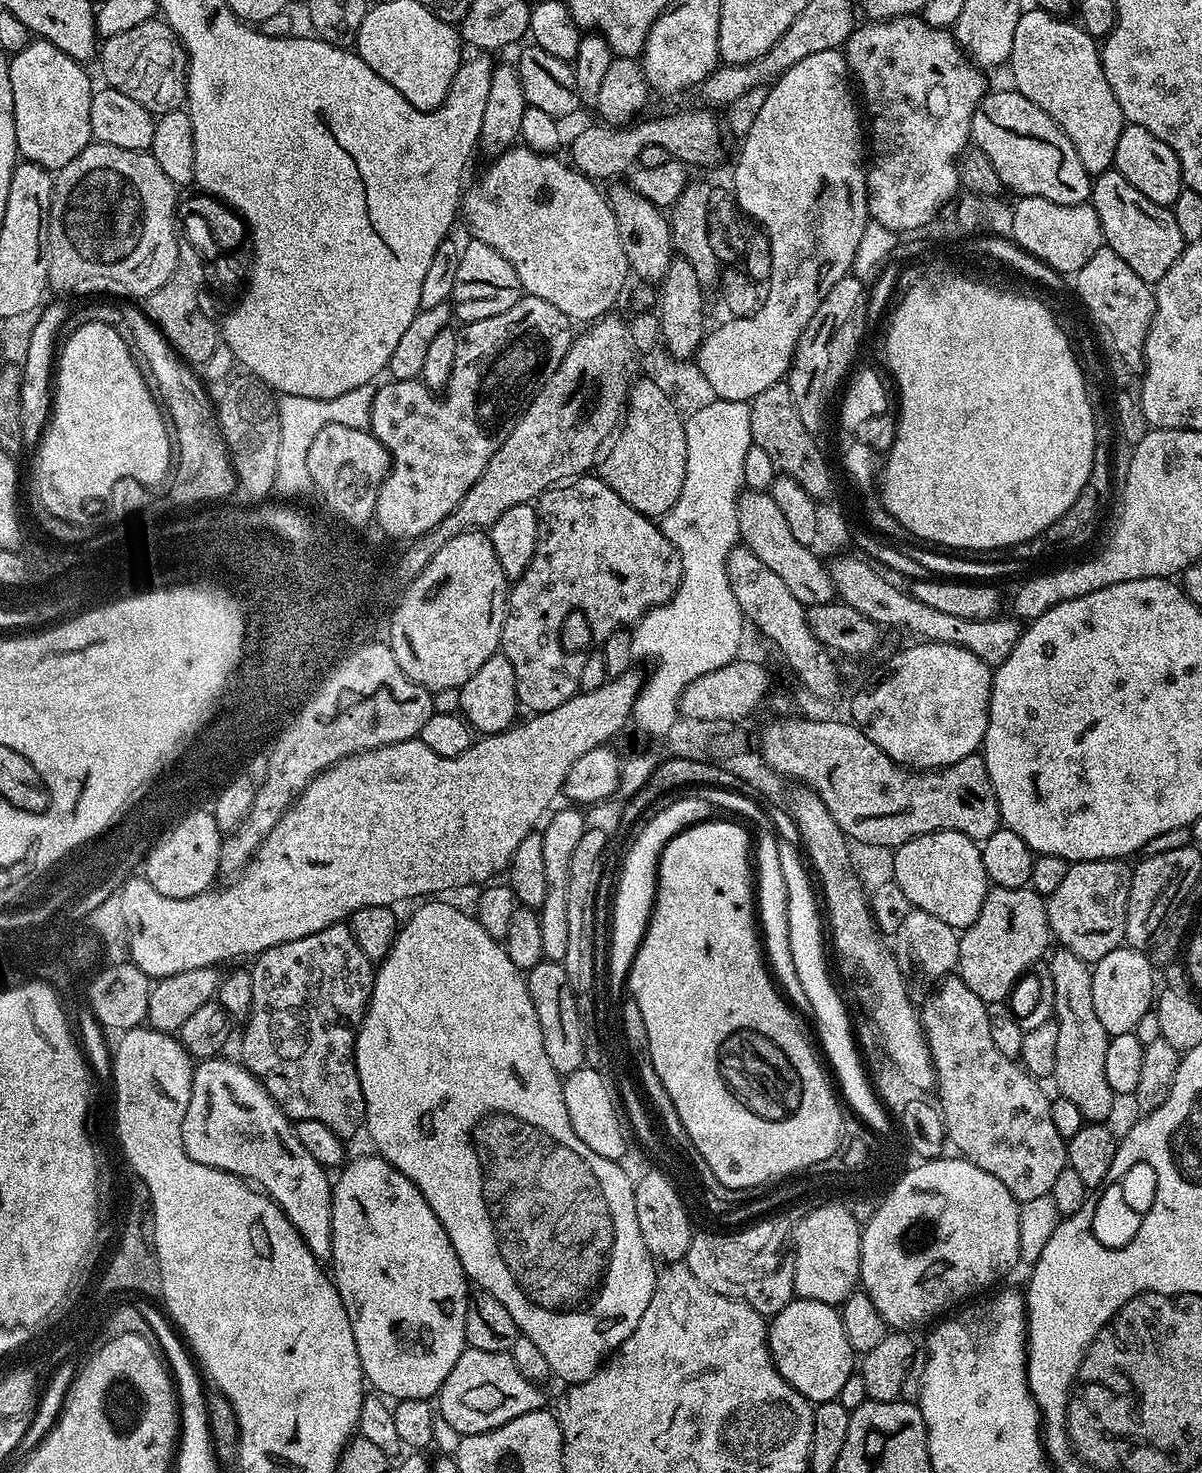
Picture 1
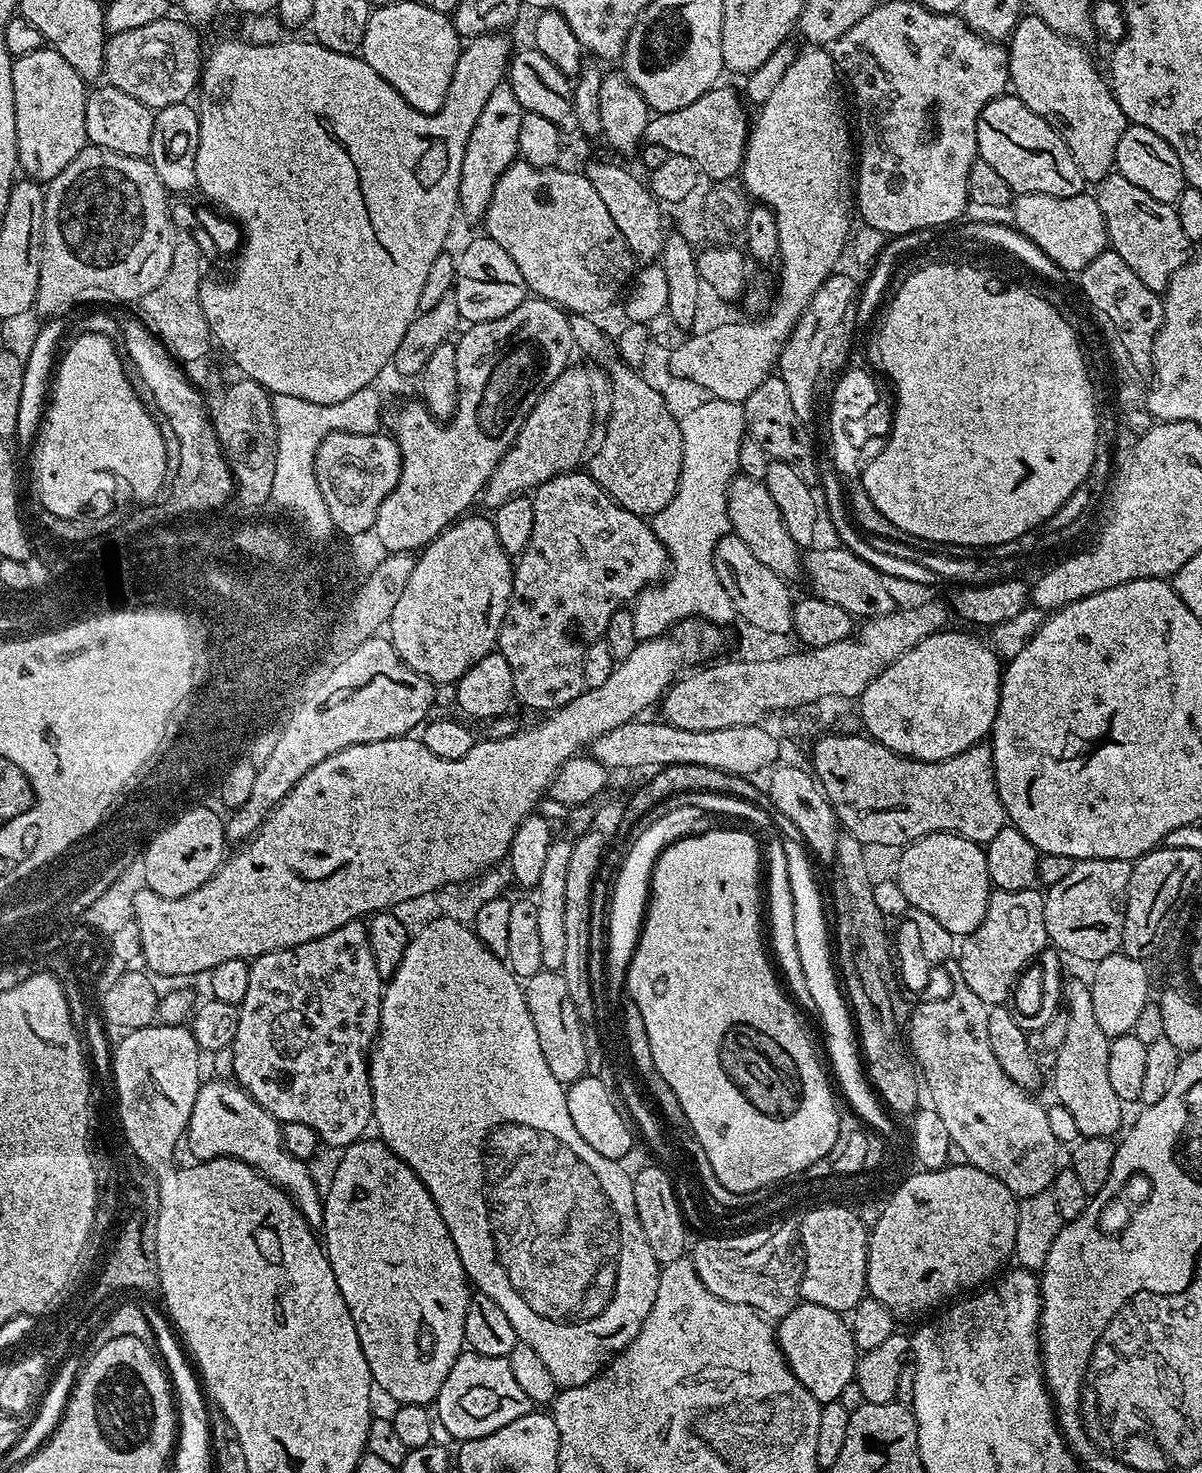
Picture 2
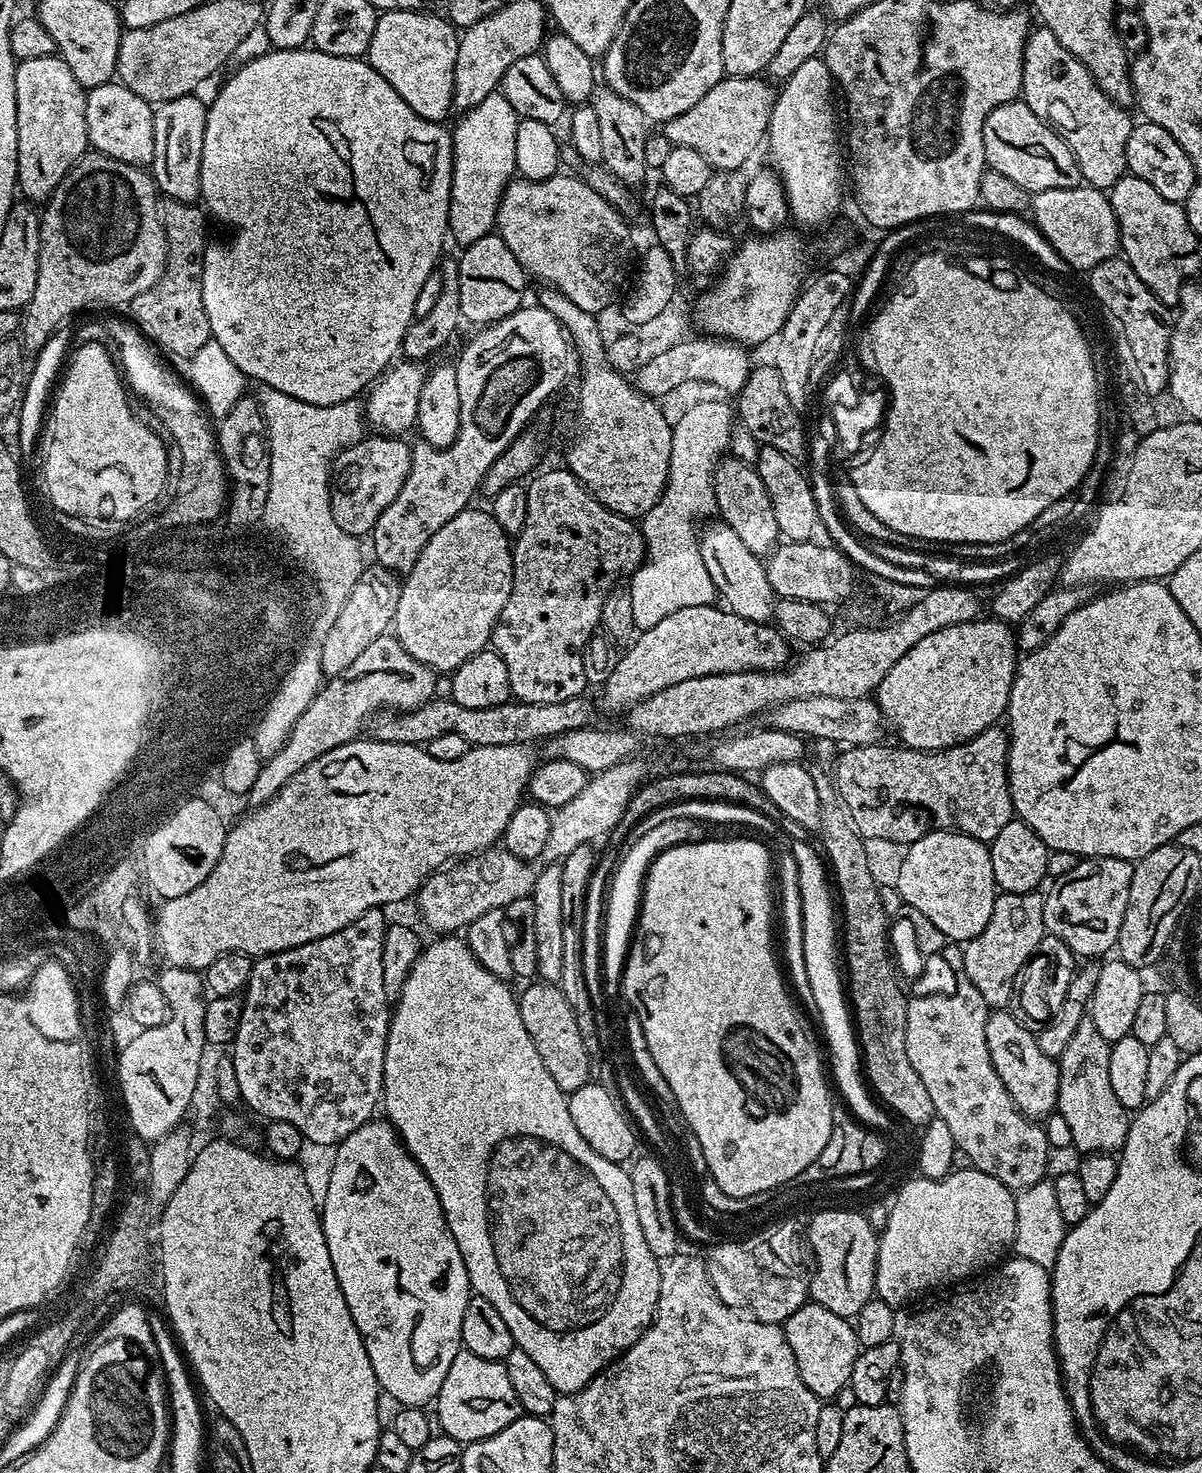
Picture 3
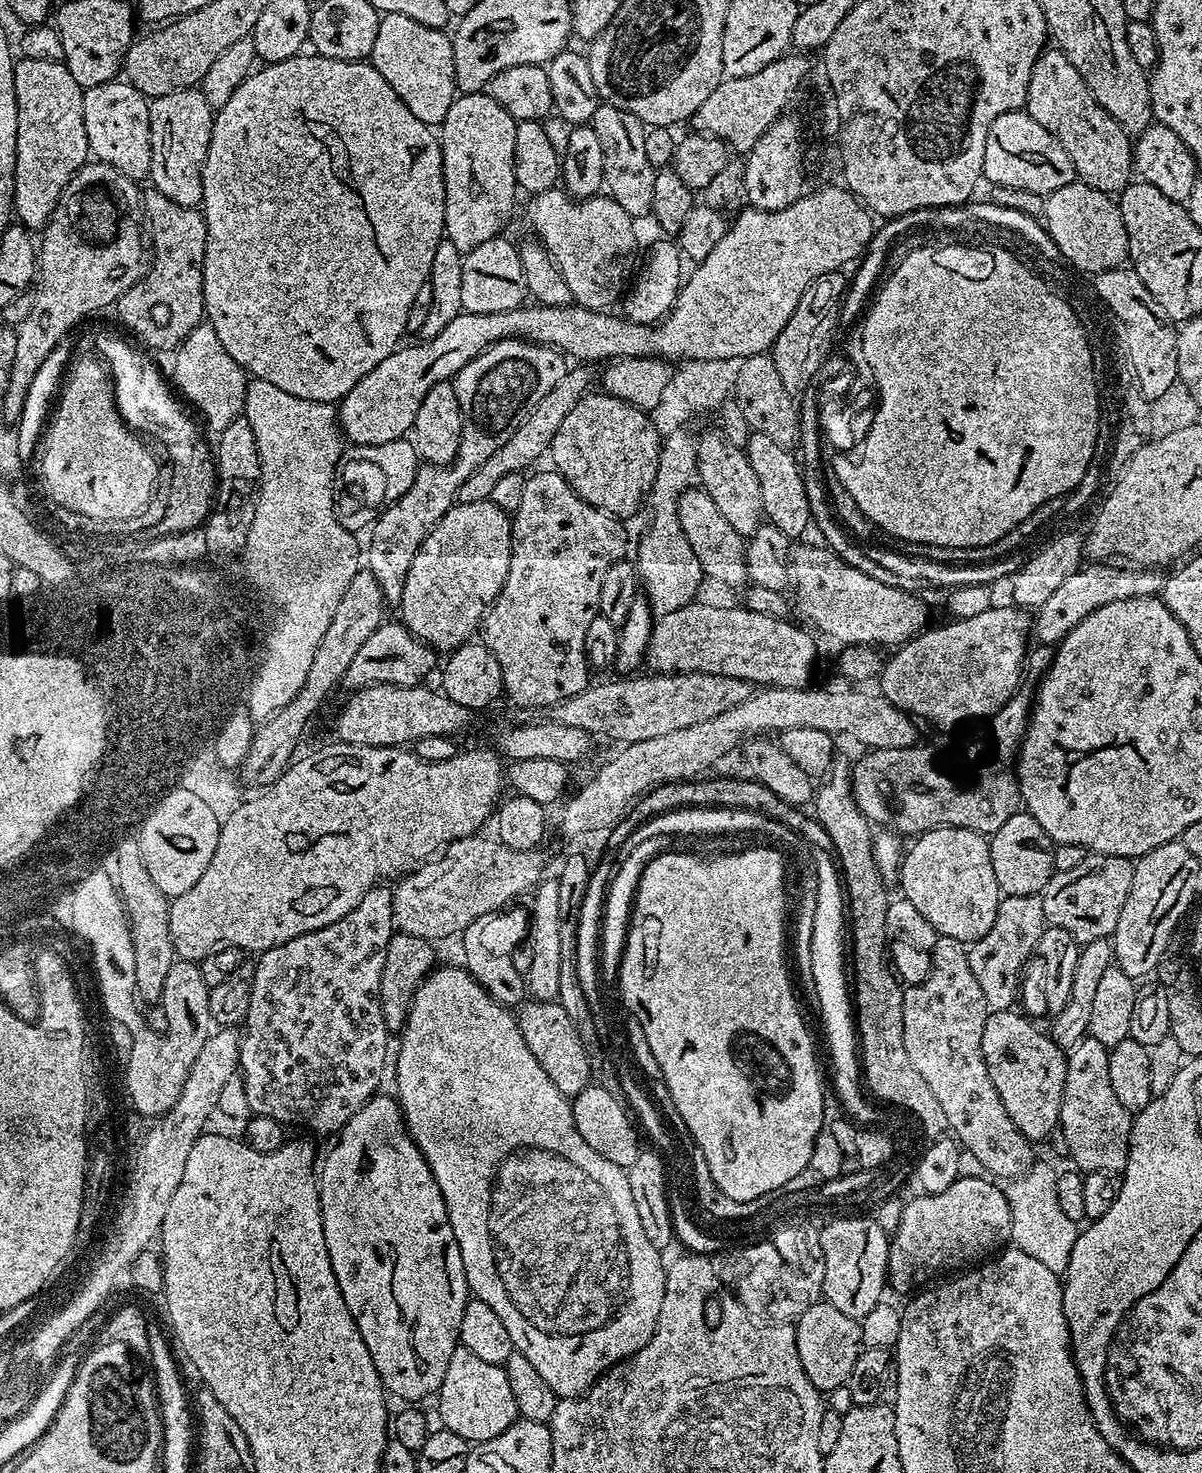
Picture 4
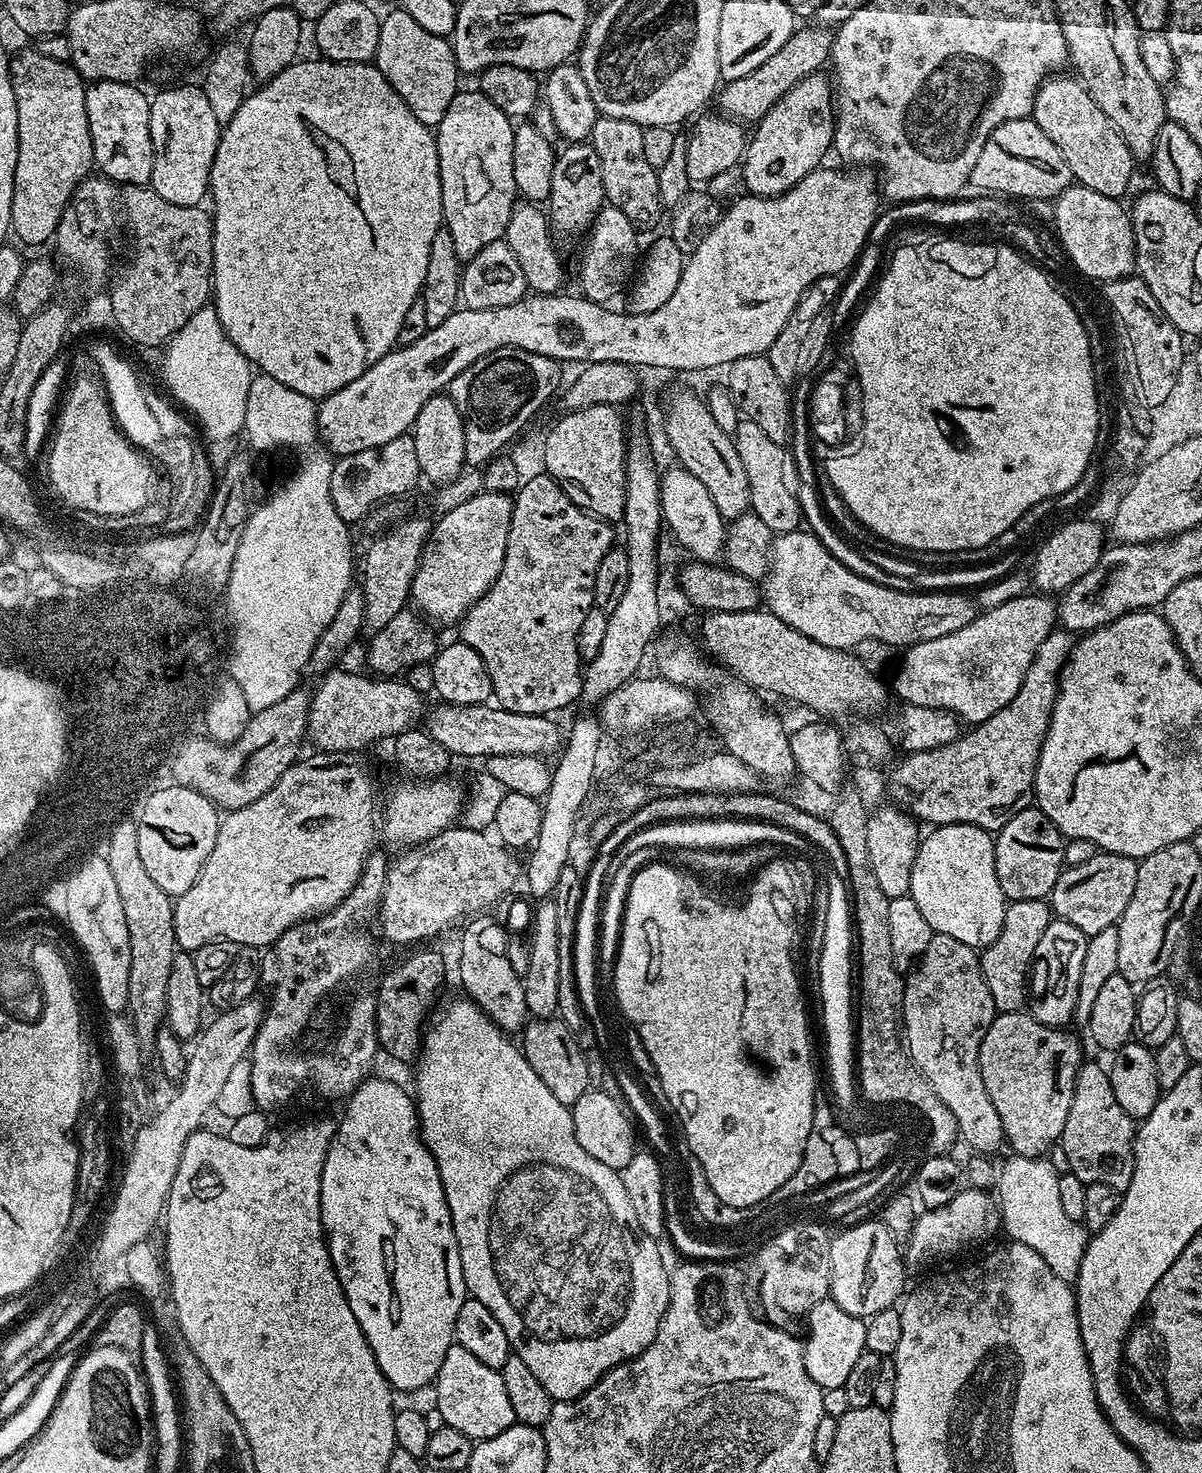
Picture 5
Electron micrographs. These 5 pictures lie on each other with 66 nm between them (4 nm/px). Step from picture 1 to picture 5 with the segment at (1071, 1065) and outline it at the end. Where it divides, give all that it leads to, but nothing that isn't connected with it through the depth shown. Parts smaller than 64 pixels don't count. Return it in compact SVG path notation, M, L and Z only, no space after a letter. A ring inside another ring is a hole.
M1091 1062L1081 1064L1074 1102L1070 1102L1070 1115L1066 1118L1066 1126L1058 1141L1059 1148L1066 1150L1068 1171L1074 1173L1086 1186L1105 1184L1123 1193L1134 1178L1136 1130L1133 1117L1122 1110L1122 1106L1118 1106L1118 1098L1114 1098L1108 1068Z

